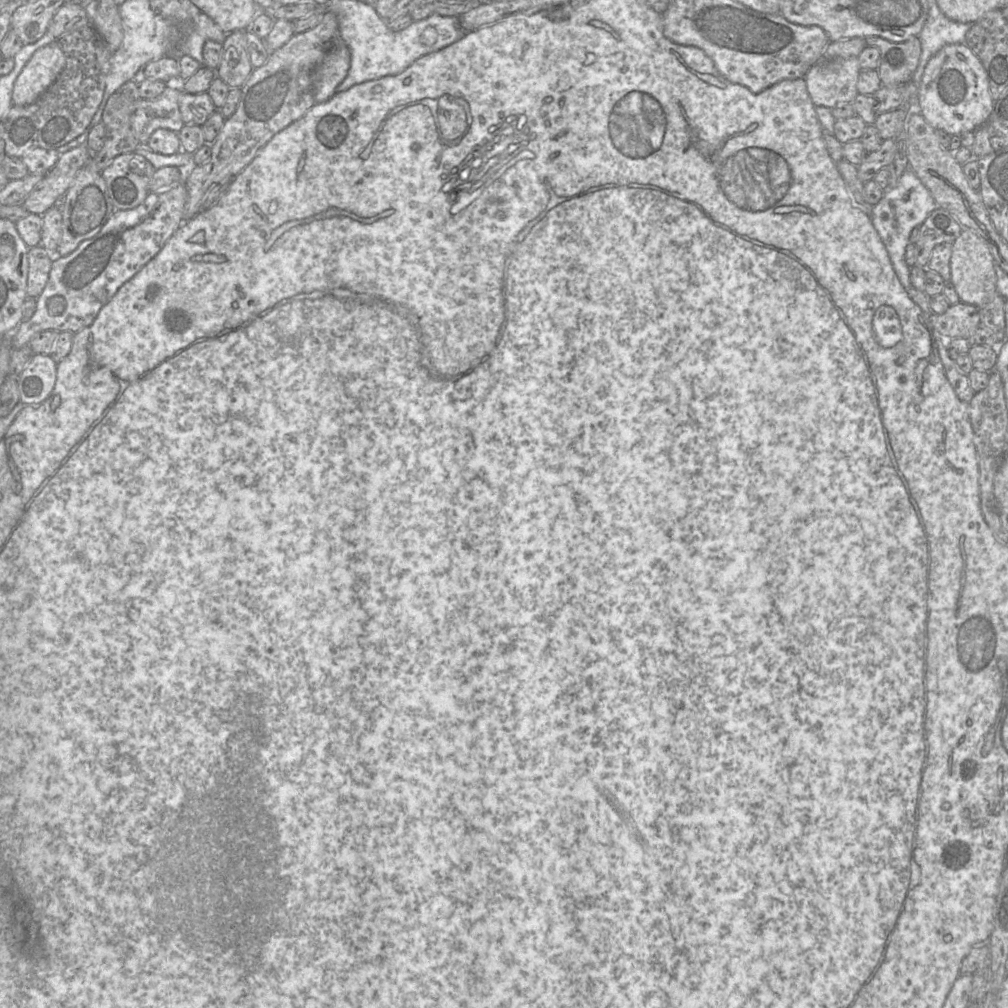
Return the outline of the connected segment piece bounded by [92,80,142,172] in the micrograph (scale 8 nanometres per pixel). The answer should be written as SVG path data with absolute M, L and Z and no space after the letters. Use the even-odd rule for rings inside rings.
M130 80L118 88L108 99L102 113L105 139L100 151L92 154L97 171L102 172L114 158L131 153L141 144L131 128L131 115L139 96L138 86Z

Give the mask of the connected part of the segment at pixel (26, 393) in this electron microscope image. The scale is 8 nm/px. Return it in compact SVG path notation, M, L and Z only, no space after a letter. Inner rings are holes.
M33 354L18 376L20 402L36 405L53 392L58 378L58 364L49 354Z

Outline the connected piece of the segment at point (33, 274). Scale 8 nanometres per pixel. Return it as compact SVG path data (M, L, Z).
M41 245L29 248L29 271L27 279L28 298L37 298L42 293L48 282L52 263L59 257L63 256L54 255Z

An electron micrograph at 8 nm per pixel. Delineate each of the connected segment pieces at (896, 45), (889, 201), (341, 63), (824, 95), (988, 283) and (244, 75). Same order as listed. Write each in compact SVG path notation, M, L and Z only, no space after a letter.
M918 36L904 42L891 42L882 37L865 38L866 46L877 47L880 64L877 68L882 85L906 85L919 65L922 47Z
M907 169L901 175L897 185L892 189L885 189L882 199L873 206L870 220L880 239L882 240L892 266L911 300L919 307L923 314L931 314L930 297L924 291L915 289L910 281L910 268L905 261L905 251L909 243L911 231L921 226L928 215L938 208L930 191L921 182L912 169Z
M337 41L324 55L313 72L313 95L316 103L331 98L348 74L351 53L347 45Z
M858 57L820 60L811 66L804 78L813 104L816 107L824 106L832 109L839 104L853 103L858 95L857 81L860 71Z
M964 228L953 242L950 261L950 282L961 302L981 308L997 293L994 266L995 260L986 241L976 232Z
M246 31L228 33L224 40L223 54L216 77L230 88L241 88L253 71L246 39Z

